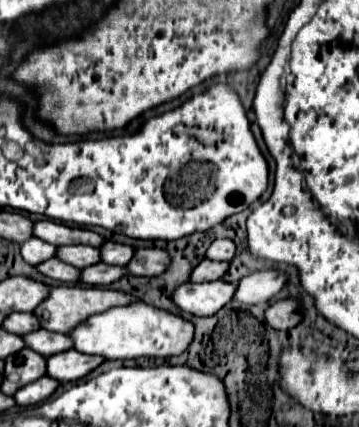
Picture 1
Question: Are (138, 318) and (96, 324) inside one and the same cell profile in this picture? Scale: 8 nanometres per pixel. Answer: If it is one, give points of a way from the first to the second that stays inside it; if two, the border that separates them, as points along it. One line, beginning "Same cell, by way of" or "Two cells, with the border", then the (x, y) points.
Same cell, by way of (117, 316)

